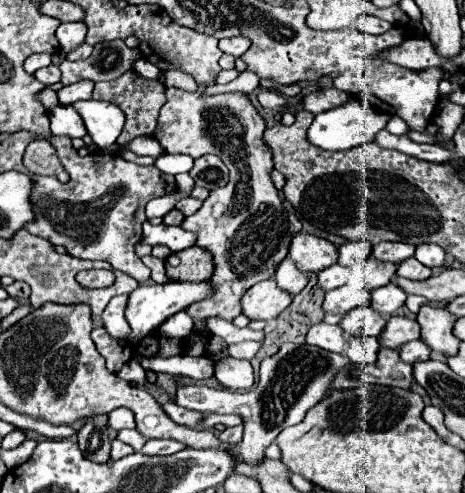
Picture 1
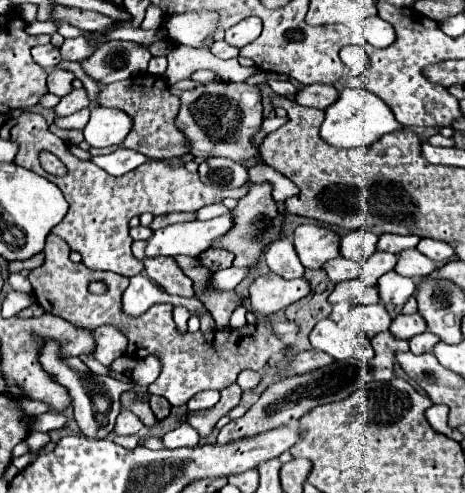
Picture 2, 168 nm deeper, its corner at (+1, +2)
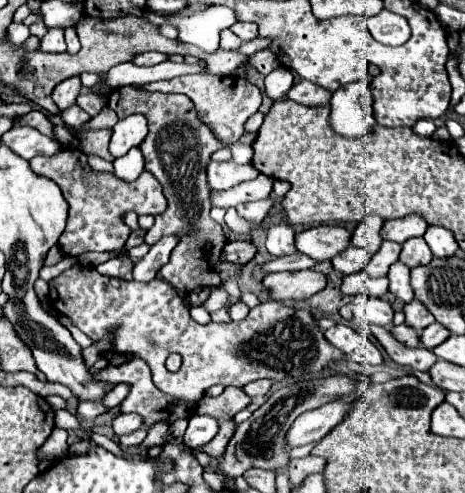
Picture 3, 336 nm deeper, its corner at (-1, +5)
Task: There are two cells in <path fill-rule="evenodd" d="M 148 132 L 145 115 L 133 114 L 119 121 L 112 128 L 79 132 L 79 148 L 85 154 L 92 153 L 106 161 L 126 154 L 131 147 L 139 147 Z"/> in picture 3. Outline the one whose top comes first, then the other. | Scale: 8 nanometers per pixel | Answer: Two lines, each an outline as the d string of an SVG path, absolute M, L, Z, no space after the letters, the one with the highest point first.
M133 114L119 121L111 128L111 138L108 142L110 154L119 157L126 154L131 147L139 147L148 132L145 115Z
M111 128L97 129L92 131L79 132L76 137L79 138L79 148L85 154L92 153L102 157L106 161L114 160L110 154L109 144L111 138Z

